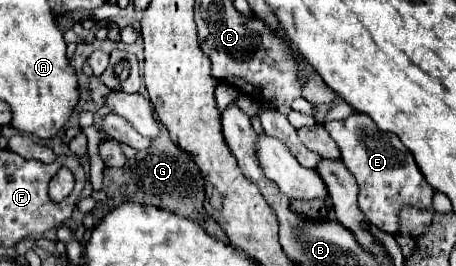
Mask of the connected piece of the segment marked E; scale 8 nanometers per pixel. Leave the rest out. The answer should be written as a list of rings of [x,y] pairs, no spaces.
[[[353,113],[343,121],[331,121],[325,125],[325,129],[339,145],[345,167],[357,179],[359,207],[363,207],[363,213],[371,225],[393,233],[399,225],[399,221],[395,221],[395,213],[399,213],[403,205],[431,207],[433,187],[425,181],[411,151],[399,141],[395,133],[379,131],[373,119],[363,113]]]

